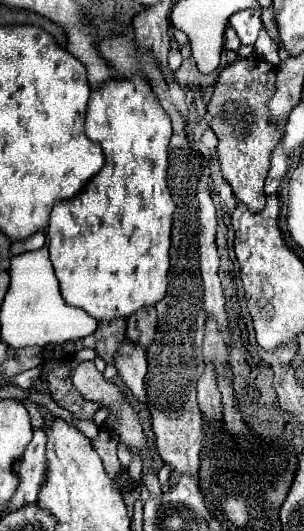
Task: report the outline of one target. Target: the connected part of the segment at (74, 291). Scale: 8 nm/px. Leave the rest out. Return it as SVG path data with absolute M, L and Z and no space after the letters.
M141 76L111 78L91 88L85 134L101 144L105 166L85 188L69 200L59 200L51 212L49 256L61 284L61 296L69 306L89 312L97 320L127 318L143 306L153 306L167 292L171 220L175 204L167 186L167 148L171 142L171 120L163 112L153 88Z

